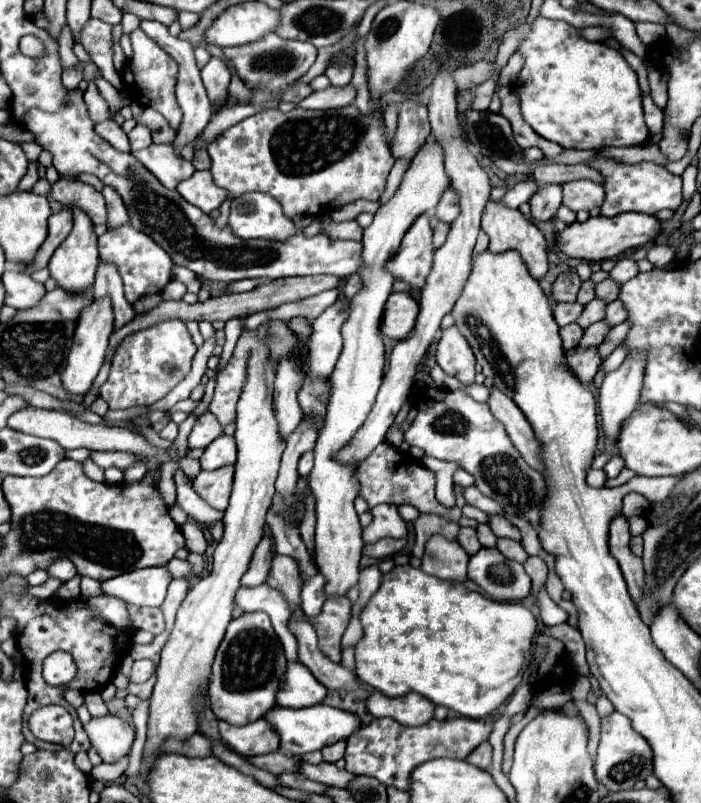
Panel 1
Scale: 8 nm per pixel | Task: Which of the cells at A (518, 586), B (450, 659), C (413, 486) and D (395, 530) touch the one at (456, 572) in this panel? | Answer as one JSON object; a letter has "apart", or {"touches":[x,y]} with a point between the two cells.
{"A":{"touches":[466,569]},"B":{"touches":[441,578]},"C":"apart","D":"apart"}

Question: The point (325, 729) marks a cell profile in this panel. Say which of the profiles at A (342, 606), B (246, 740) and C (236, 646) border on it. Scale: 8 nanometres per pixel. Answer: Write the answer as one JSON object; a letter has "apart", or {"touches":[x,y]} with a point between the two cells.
{"A":"apart","B":{"touches":[274,730]},"C":{"touches":[268,709]}}

